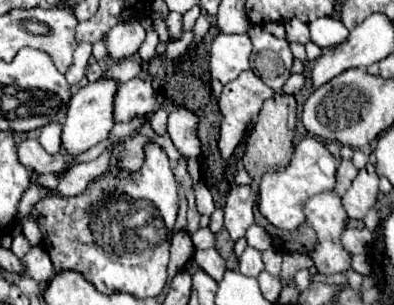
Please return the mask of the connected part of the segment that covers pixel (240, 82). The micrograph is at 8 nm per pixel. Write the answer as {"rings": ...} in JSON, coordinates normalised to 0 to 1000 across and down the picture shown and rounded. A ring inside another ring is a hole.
{"rings":[[[635,226],[629,233],[614,233],[594,266],[574,272],[569,292],[563,292],[563,311],[553,325],[553,344],[558,344],[558,370],[569,377],[563,390],[563,410],[558,410],[558,462],[553,462],[553,489],[563,502],[569,521],[579,521],[599,475],[614,462],[619,449],[619,430],[635,407],[647,403],[660,357],[665,357],[665,338],[685,318],[695,318],[701,298],[685,292],[680,279],[670,279]]]}

